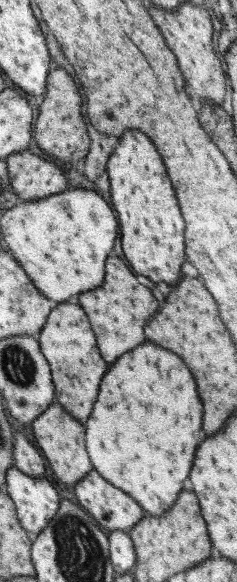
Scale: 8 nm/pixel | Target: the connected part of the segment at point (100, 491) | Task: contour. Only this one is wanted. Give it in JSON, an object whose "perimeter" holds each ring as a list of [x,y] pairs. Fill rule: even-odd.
{"perimeter":[[[93,468],[76,482],[73,496],[77,504],[106,532],[128,532],[145,514],[131,496],[108,484]]]}

